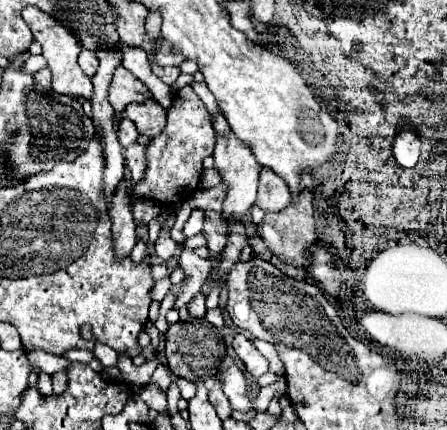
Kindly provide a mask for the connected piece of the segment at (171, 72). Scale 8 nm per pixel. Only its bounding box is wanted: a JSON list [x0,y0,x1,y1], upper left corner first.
[150,59,180,85]

